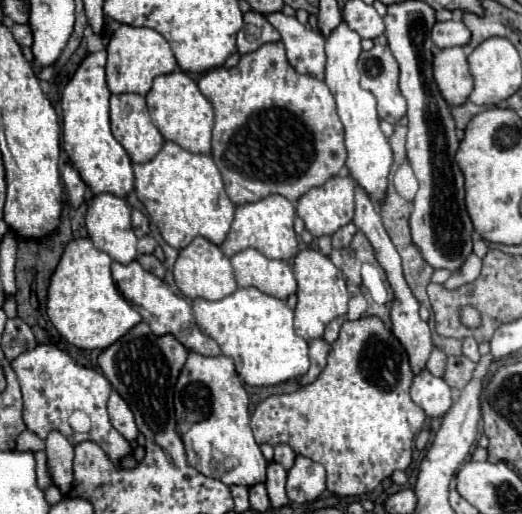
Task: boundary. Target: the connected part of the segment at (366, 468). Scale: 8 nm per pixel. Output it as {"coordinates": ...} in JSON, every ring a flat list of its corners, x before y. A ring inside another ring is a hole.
{"coordinates":[[362,317,358,321,344,321,342,329,340,329,340,335,338,339,332,343,330,347,330,353,328,353,328,365,322,369,322,373,318,375,318,379,306,387,302,387,300,391,294,391,294,393,284,393,284,395,272,395,268,399,264,399,262,403,258,403,254,415,252,415,252,431,254,431,254,437,256,437,256,443,262,445,262,443,268,443,272,447,280,445,280,443,288,443,298,455,302,457,308,457,320,465,324,465,326,473,328,473,328,491,338,495,338,497,356,497,356,495,364,495,364,493,370,493,378,487,378,483,386,477,392,475,392,471,396,469,406,469,412,461,412,443,414,443,414,437,416,433,422,429,424,425,424,419,426,419,426,413,414,405,414,401,410,399,410,383,414,379,414,373,408,365,408,355,402,347,402,343,392,335,392,331,382,323,382,319,378,317]]}

